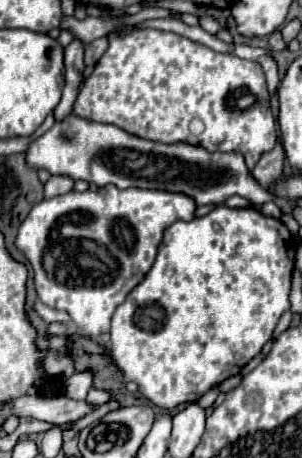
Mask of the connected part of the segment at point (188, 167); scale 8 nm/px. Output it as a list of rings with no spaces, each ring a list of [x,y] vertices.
[[[76,114],[56,122],[46,134],[34,140],[26,150],[26,162],[32,168],[46,168],[50,174],[66,174],[74,180],[94,182],[96,186],[116,184],[118,188],[148,188],[188,194],[198,206],[222,204],[238,194],[258,206],[272,196],[254,180],[244,162],[244,154],[224,154],[220,150],[208,152],[202,146],[188,146],[188,142],[162,144],[136,138],[112,124],[96,124]]]

